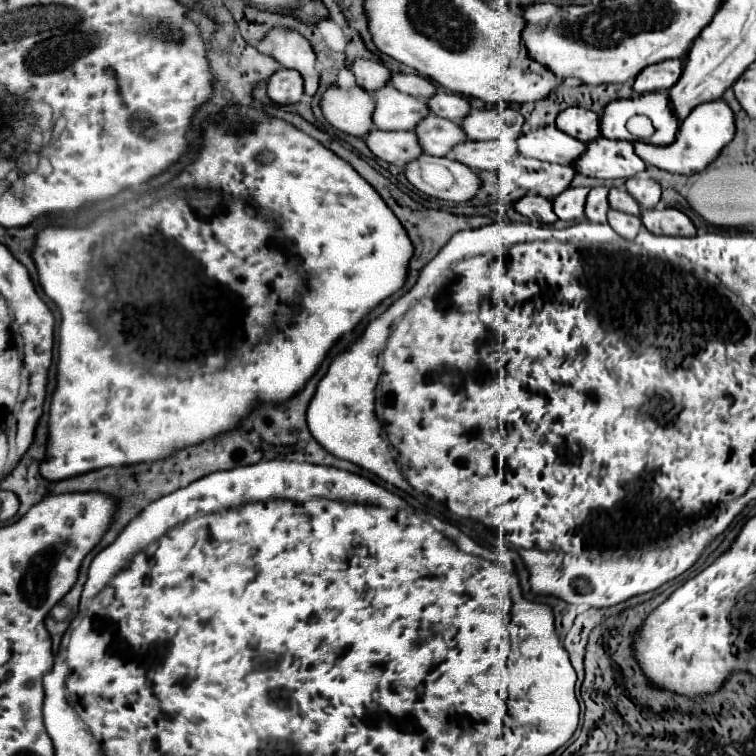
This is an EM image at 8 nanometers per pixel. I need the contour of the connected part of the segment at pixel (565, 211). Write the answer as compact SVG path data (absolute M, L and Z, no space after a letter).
M570 188L564 190L560 196L556 196L554 200L554 212L560 220L584 220L584 204L586 204L586 196L588 196L590 188Z

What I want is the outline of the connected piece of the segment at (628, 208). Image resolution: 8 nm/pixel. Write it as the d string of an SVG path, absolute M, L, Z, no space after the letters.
M612 188L608 200L610 200L610 208L614 208L614 210L626 212L626 214L634 214L634 216L640 214L640 206L638 206L638 202L636 202L626 190Z

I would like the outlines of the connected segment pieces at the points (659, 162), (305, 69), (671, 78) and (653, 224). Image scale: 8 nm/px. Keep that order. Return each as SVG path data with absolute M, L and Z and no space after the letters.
M710 100L704 104L698 104L688 118L680 124L680 130L676 134L676 140L668 146L654 146L646 142L632 142L634 152L650 166L656 166L666 172L674 174L696 174L704 170L718 154L720 150L734 138L736 126L734 126L734 114L728 108L724 100Z
M274 28L264 38L264 42L272 44L270 56L282 68L294 68L304 78L304 94L314 96L318 90L318 72L316 72L316 54L310 42L296 30L290 28Z
M666 60L642 70L634 80L634 92L654 92L654 90L668 90L676 84L682 74L682 60Z
M676 208L642 210L640 218L646 230L652 234L662 234L662 236L694 236L696 234L692 220Z

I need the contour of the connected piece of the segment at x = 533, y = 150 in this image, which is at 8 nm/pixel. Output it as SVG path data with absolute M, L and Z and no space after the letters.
M542 126L526 132L516 140L516 146L518 152L528 158L564 166L572 166L572 162L578 160L586 148L584 142L578 142L576 138L564 134L556 126Z

